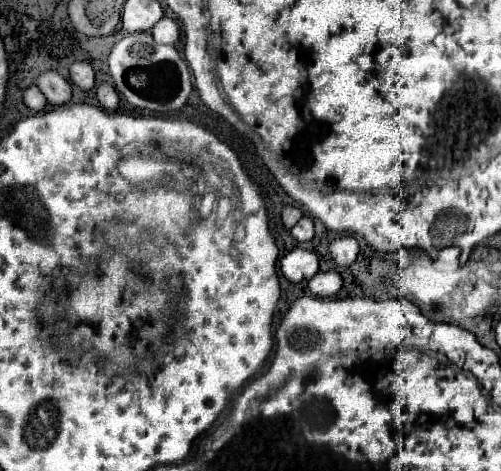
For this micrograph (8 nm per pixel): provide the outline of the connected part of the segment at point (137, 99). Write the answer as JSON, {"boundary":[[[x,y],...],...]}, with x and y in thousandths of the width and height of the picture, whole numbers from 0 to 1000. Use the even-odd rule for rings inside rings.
{"boundary":[[[295,68],[248,76],[236,93],[228,93],[216,119],[216,140],[236,200],[248,204],[255,221],[279,234],[299,234],[307,242],[351,238],[371,221],[383,191],[375,136],[359,123],[355,106],[347,98],[311,93]]]}

